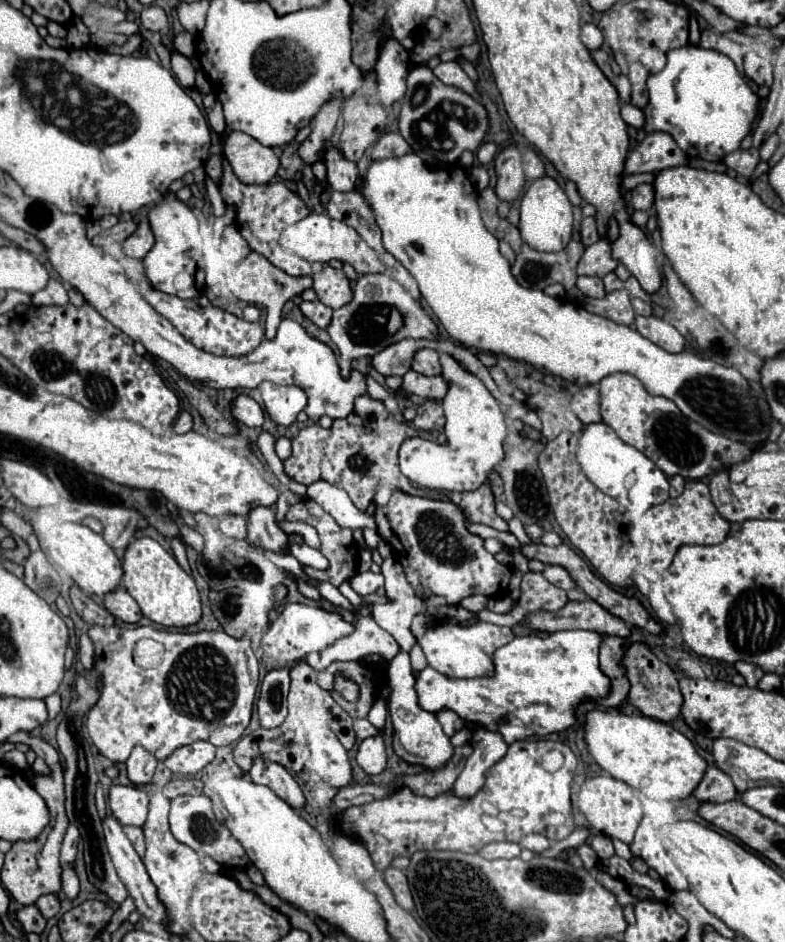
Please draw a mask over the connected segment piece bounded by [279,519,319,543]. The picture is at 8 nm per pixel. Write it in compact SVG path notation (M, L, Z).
M285 519L285 521L279 523L279 527L281 527L285 533L299 533L299 535L303 535L305 543L307 543L307 537L309 537L309 535L315 535L315 539L317 539L317 543L319 543L319 535L317 535L317 531L315 531L313 527L309 527L309 523L289 523L289 521Z

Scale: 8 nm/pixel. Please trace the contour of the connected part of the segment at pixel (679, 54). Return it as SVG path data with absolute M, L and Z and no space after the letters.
M687 45L681 49L673 49L667 55L667 65L663 71L655 73L647 81L649 87L649 107L645 107L645 131L667 131L673 135L677 145L689 157L701 157L707 161L721 161L723 155L729 155L739 149L741 141L751 133L751 125L757 117L759 95L747 85L743 77L739 77L733 61L719 51L701 49L695 45Z

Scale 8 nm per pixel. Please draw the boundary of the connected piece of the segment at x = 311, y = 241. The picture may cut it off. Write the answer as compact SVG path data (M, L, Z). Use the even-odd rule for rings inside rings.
M311 213L305 219L297 221L295 225L289 225L287 229L283 229L283 233L279 237L279 245L285 251L297 253L301 259L305 259L309 263L327 263L331 259L337 259L343 263L351 263L359 275L385 271L385 265L377 259L377 253L357 235L357 231L353 227L345 225L343 221L331 219L327 213L321 213L321 215Z

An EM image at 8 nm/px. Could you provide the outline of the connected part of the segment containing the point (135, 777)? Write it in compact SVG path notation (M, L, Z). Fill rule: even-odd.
M135 745L133 751L131 751L131 755L129 755L129 759L125 761L125 765L127 765L127 773L129 773L131 783L145 785L153 777L153 771L157 767L157 759L145 747Z

